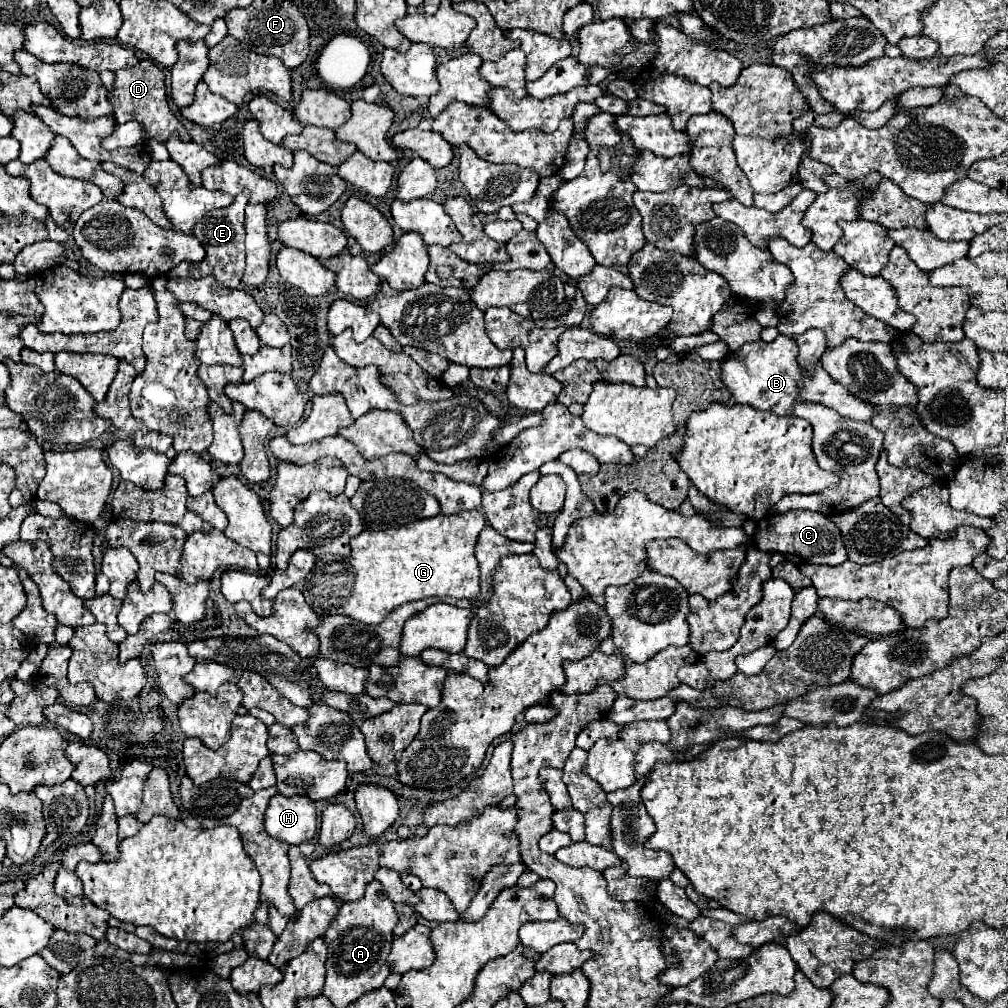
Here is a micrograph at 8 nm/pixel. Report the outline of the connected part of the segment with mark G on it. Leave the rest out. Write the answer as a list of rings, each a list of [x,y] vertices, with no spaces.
[[[457,512],[451,516],[439,514],[429,520],[417,520],[399,528],[387,530],[363,530],[351,540],[351,554],[345,558],[325,556],[319,558],[303,584],[305,602],[319,616],[347,614],[365,624],[379,624],[397,606],[429,596],[445,598],[477,598],[479,596],[479,566],[473,554],[479,532],[485,526],[485,518],[477,512]]]

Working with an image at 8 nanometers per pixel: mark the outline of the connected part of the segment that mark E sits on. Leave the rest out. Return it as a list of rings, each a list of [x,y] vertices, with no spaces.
[[[243,190],[241,194],[235,196],[233,204],[227,208],[211,210],[205,214],[197,226],[193,226],[193,236],[203,244],[205,248],[205,258],[201,262],[181,262],[177,264],[167,276],[169,278],[183,278],[183,276],[193,276],[193,278],[203,278],[203,276],[215,276],[215,280],[225,286],[225,288],[237,288],[241,284],[241,276],[245,270],[245,228],[243,228],[243,210],[249,202],[249,190]]]

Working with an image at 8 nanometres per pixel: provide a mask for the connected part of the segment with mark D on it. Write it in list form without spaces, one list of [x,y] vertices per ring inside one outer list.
[[[139,60],[131,68],[117,70],[115,80],[113,80],[113,90],[107,94],[107,98],[113,106],[113,118],[117,120],[117,124],[125,124],[129,120],[135,120],[145,128],[149,138],[155,138],[159,142],[165,142],[173,132],[183,128],[181,122],[171,112],[171,108],[167,106],[163,72],[151,60]]]

